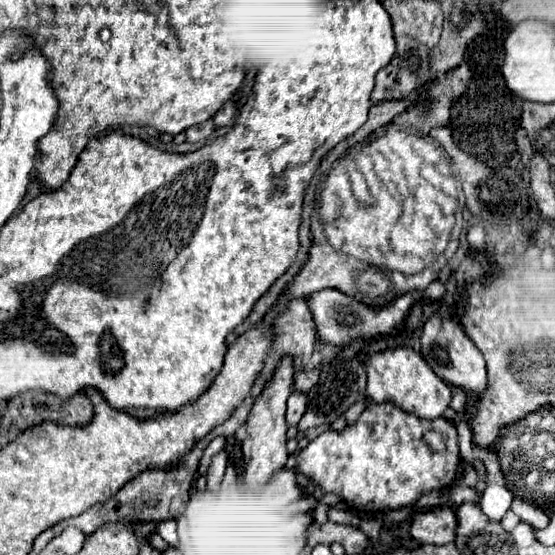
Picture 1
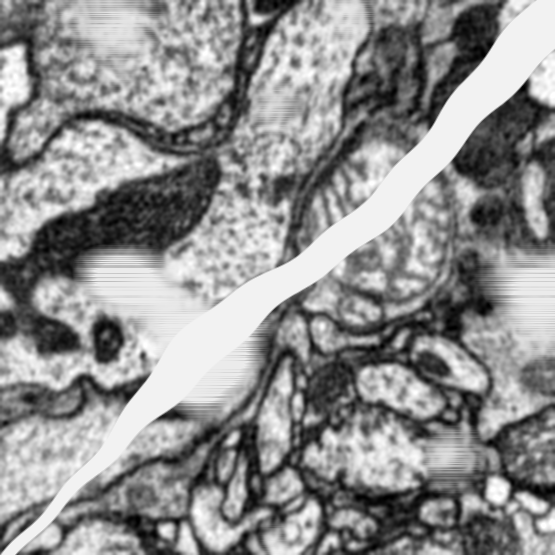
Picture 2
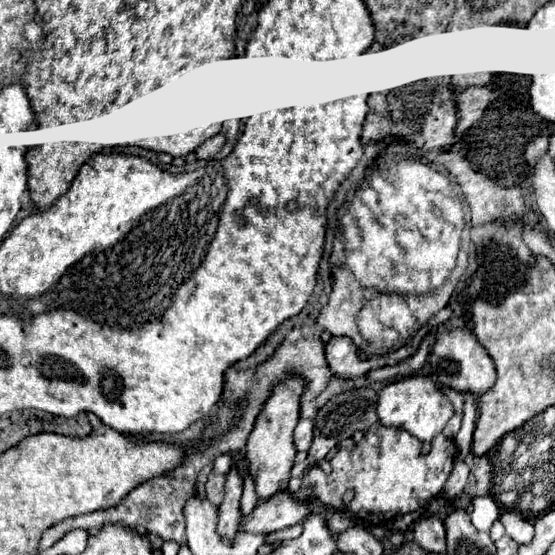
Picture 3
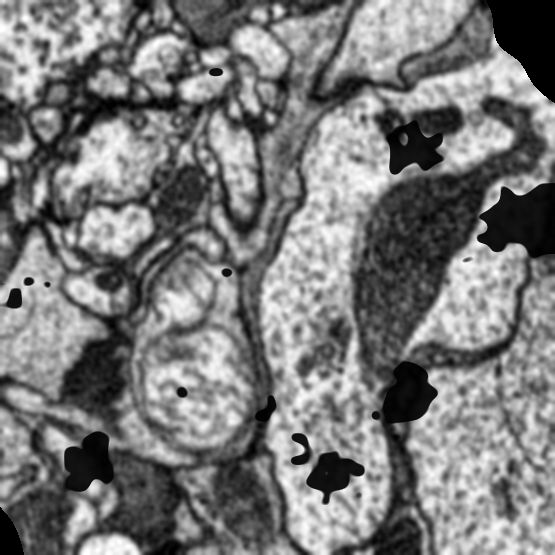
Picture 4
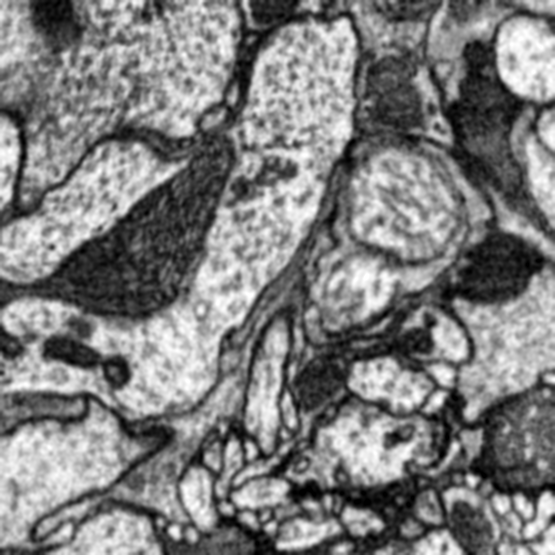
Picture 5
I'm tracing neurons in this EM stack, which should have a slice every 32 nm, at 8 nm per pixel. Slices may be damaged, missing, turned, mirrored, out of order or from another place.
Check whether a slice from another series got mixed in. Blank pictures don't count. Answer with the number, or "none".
none

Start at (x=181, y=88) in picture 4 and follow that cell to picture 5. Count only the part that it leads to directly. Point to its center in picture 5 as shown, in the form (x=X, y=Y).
(x=273, y=491)

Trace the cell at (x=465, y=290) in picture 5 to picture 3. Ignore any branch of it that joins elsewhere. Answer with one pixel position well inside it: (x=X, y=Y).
(x=546, y=346)

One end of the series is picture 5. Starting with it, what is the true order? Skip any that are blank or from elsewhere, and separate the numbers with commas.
5, 4, 3, 2, 1

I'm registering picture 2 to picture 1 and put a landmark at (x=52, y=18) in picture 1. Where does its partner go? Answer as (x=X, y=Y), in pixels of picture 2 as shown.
(x=42, y=0)

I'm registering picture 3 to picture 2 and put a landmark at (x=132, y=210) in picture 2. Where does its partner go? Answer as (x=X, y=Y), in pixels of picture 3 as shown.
(x=148, y=242)

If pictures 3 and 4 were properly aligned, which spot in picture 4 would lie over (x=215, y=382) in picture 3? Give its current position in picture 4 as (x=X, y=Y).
(x=307, y=179)

